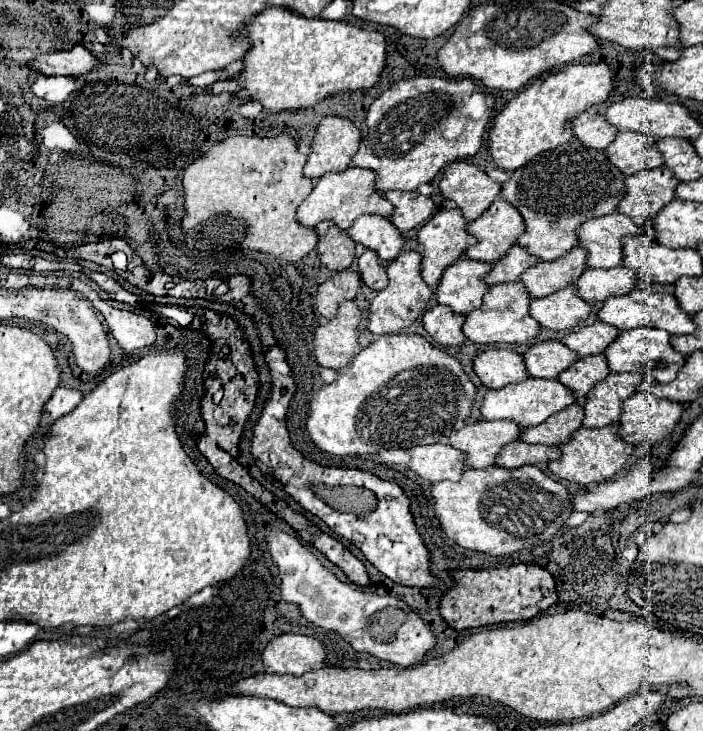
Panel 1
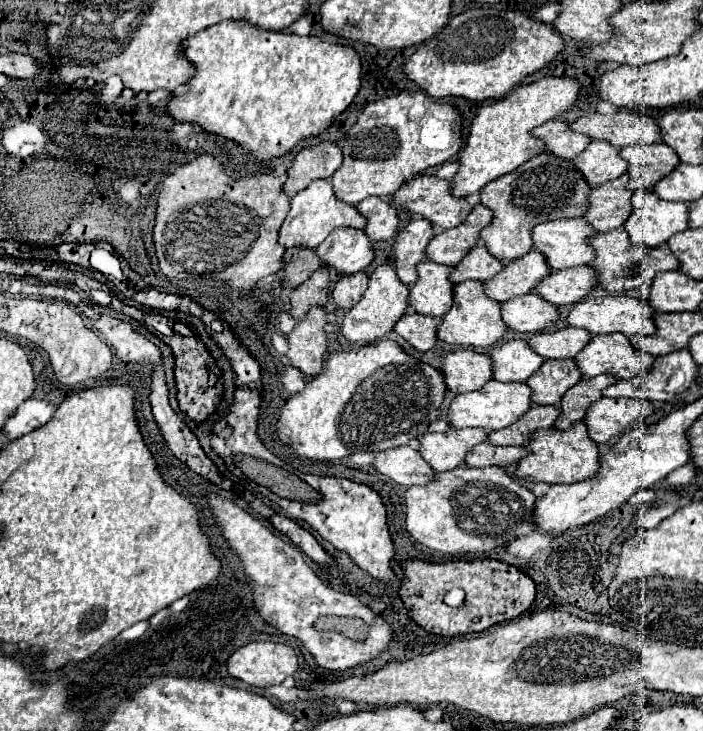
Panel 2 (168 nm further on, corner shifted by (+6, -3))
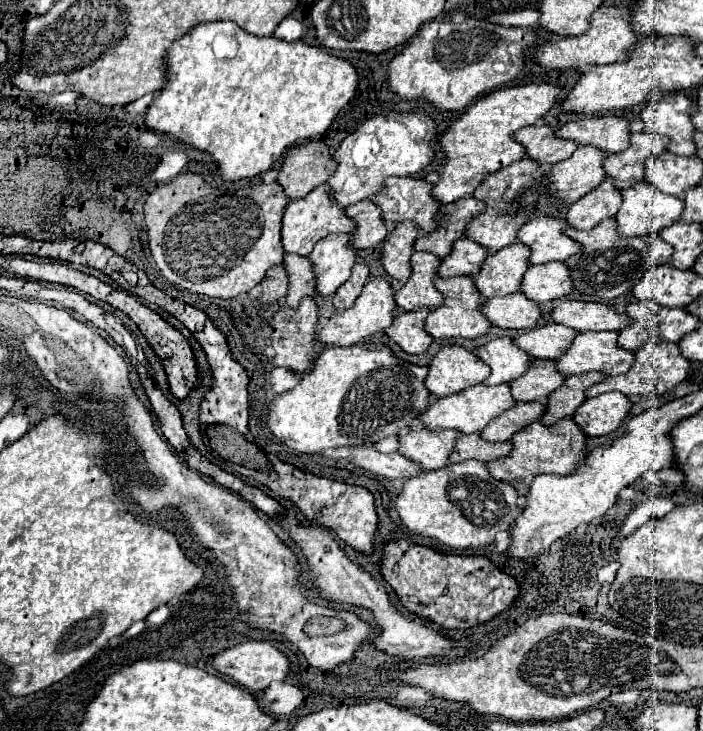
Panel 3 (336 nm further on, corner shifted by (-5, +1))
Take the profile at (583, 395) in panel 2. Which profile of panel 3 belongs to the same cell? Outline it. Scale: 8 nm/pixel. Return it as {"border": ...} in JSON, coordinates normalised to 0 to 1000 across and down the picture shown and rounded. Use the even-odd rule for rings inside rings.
{"border":[[[828,510],[814,513],[802,518],[802,527],[797,527],[791,535],[780,540],[777,562],[768,570],[771,581],[785,581],[788,576],[797,576],[802,570],[814,570],[814,565],[825,557],[831,549],[831,535],[848,524],[853,524],[862,513],[859,510]]]}

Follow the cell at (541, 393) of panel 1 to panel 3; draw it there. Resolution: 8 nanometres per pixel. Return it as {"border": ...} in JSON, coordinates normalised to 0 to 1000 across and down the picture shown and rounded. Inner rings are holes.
{"border":[[[683,524],[683,527],[674,527],[674,529],[666,529],[666,532],[654,535],[654,538],[620,546],[603,565],[595,568],[595,573],[612,590],[620,590],[620,587],[649,587],[654,592],[683,592],[694,581],[697,573],[708,570],[711,565],[717,565],[728,554],[734,554],[734,549],[725,540],[725,527],[714,524],[714,527],[691,529],[691,527]]]}

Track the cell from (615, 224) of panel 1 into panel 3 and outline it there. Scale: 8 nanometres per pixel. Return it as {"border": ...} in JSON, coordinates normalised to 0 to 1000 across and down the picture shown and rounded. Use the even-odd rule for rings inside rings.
{"border":[[[762,297],[737,313],[734,327],[754,341],[754,363],[782,357],[805,357],[825,343],[825,335],[811,327],[802,313],[808,305],[794,297]]]}

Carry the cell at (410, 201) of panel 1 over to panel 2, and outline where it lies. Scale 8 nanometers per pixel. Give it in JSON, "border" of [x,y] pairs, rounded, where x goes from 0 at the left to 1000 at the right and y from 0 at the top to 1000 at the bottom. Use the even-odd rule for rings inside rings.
{"border":[[[522,269],[508,280],[508,286],[525,300],[519,308],[519,319],[528,330],[545,330],[553,324],[562,324],[568,291],[553,280],[553,275],[542,269]]]}

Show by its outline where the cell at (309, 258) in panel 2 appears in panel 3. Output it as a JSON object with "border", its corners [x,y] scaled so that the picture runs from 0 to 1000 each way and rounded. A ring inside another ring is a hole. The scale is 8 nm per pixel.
{"border":[[[401,363],[387,365],[370,390],[373,390],[373,404],[367,406],[370,415],[387,415],[387,412],[404,409],[407,406],[407,373],[404,373],[404,365]]]}

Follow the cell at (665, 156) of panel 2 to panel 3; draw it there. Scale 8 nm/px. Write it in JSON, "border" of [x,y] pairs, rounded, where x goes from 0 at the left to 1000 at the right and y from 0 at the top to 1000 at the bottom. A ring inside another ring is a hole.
{"border":[[[899,182],[896,201],[885,209],[865,212],[859,218],[859,237],[871,242],[881,260],[899,256],[916,245],[916,223],[925,212],[945,207],[950,193],[945,187],[933,187],[927,182]]]}

